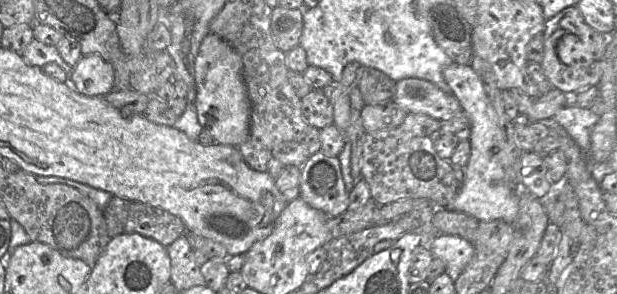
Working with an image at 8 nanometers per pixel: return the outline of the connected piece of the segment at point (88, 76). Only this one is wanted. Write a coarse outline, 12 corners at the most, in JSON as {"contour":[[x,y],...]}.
{"contour":[[98,54],[82,56],[68,82],[79,93],[105,97],[115,70]]}

